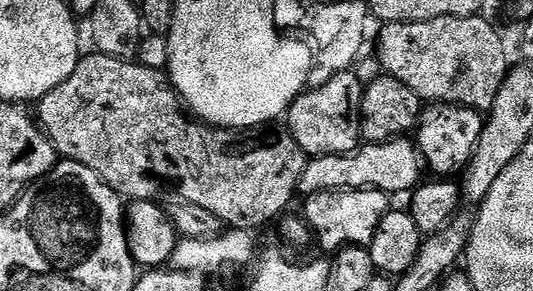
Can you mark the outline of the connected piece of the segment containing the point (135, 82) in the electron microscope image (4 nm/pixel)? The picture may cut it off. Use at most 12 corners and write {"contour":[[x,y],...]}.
{"contour":[[91,54],[38,101],[57,156],[252,233],[297,198],[288,130],[209,127]]}

